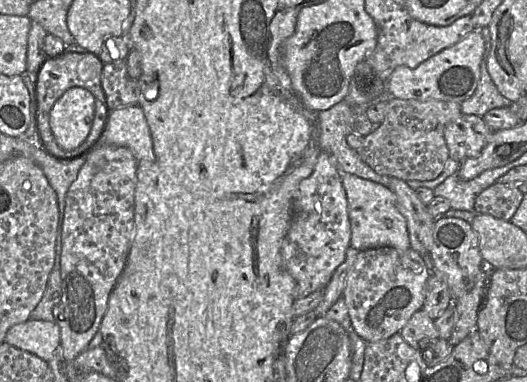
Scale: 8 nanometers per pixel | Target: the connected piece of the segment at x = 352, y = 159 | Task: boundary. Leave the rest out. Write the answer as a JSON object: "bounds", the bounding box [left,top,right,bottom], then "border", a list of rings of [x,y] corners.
{"bounds":[318,99,391,188],"border":[[[343,99],[318,114],[320,147],[333,157],[340,171],[380,183],[389,188],[391,177],[382,175],[365,163],[359,152],[351,148],[347,136],[352,130],[354,110]]]}

